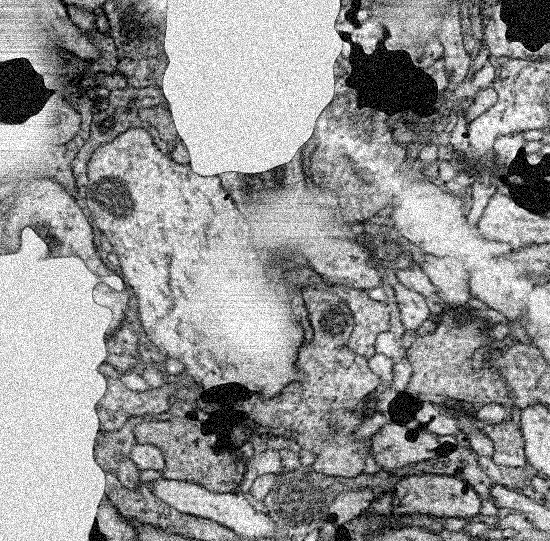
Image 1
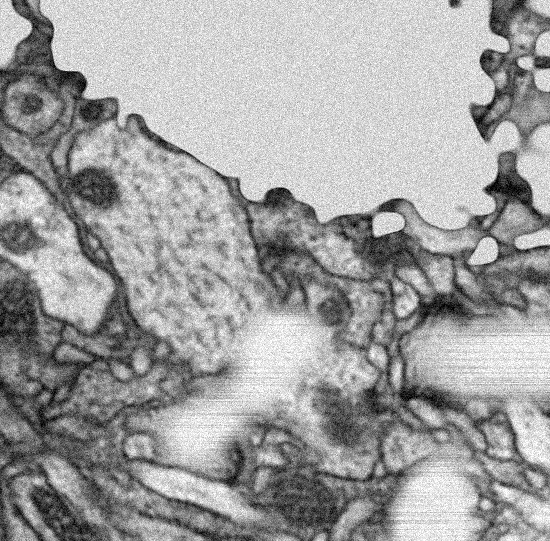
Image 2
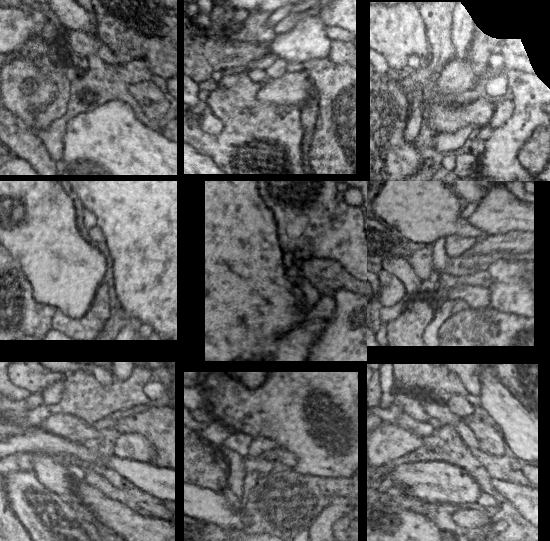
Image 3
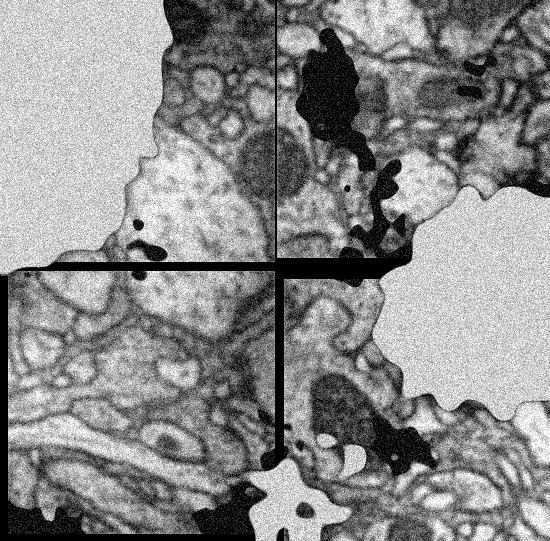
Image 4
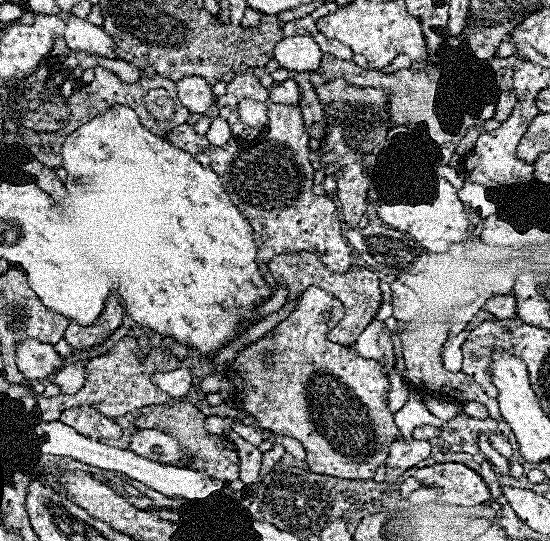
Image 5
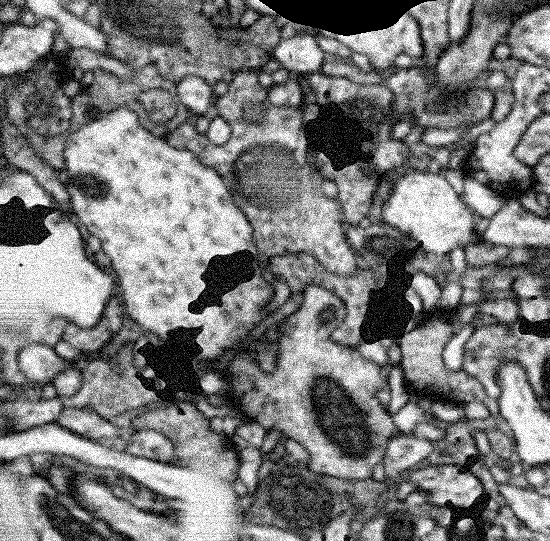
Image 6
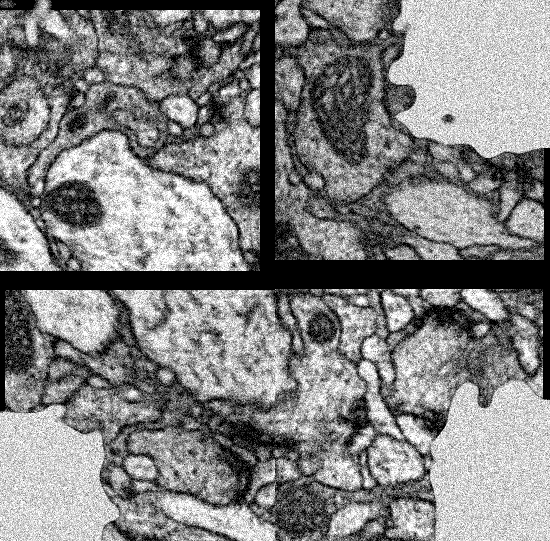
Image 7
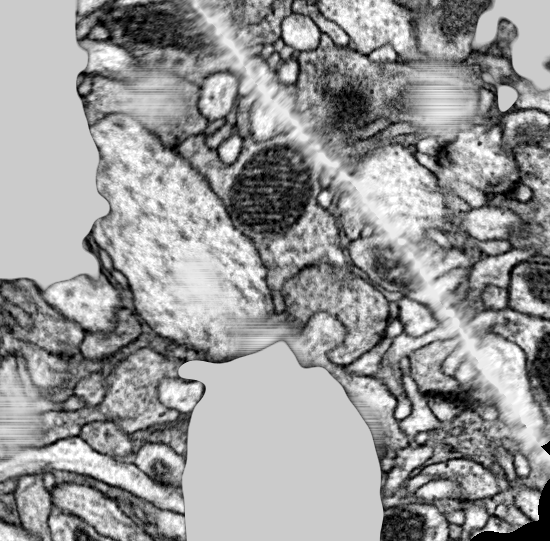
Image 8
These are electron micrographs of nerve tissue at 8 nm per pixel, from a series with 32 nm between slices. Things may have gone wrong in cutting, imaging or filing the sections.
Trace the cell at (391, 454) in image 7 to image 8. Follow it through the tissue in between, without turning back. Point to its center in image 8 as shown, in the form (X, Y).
(410, 459)

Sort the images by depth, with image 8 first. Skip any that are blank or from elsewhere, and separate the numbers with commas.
8, 4, 5, 6, 3, 2, 1, 7

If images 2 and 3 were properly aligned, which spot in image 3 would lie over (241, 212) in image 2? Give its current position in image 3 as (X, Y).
(268, 212)

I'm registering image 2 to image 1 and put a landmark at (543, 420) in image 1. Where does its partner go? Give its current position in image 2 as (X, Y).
(529, 414)

